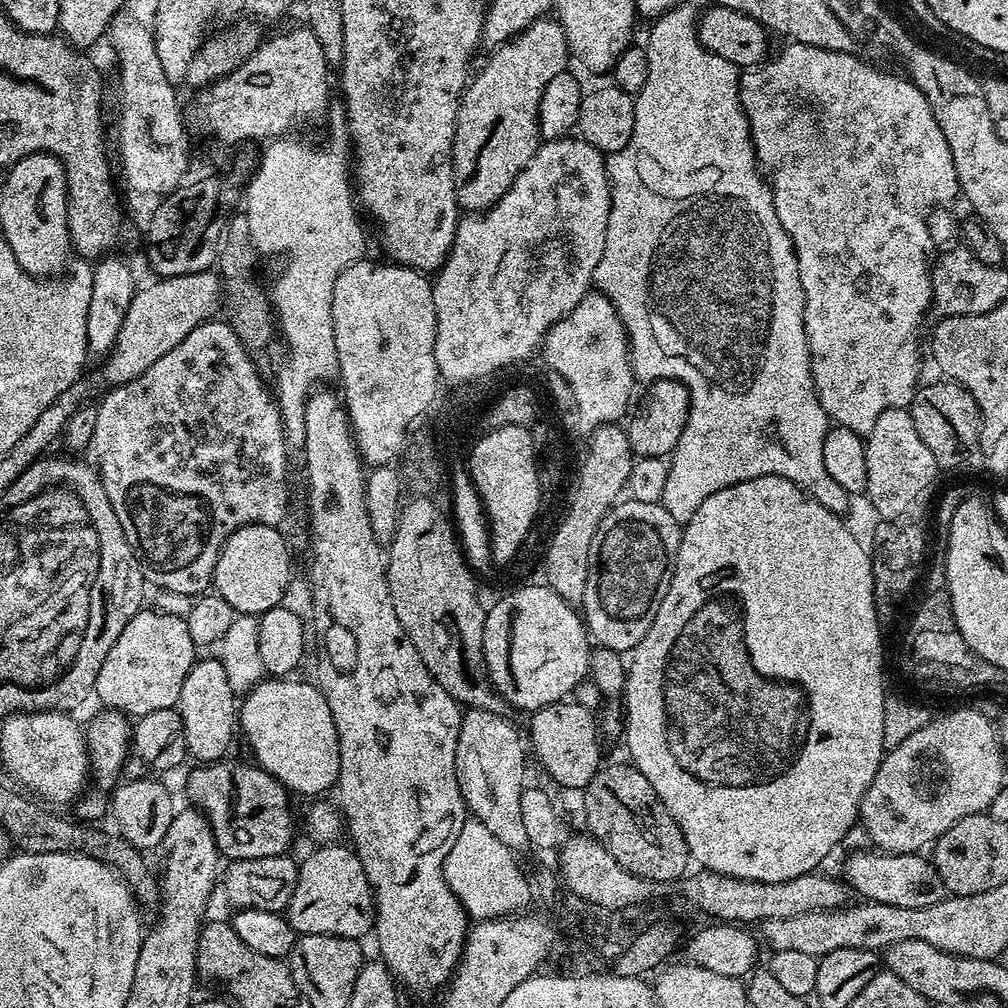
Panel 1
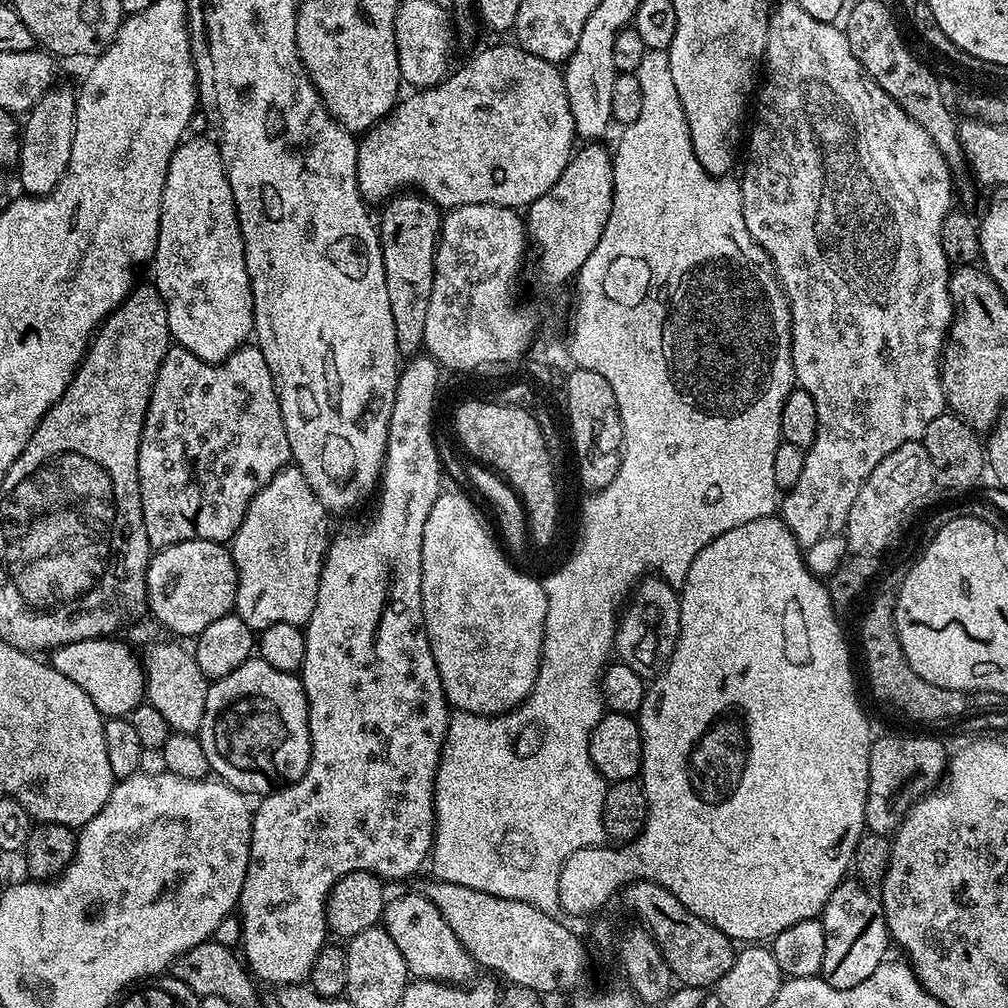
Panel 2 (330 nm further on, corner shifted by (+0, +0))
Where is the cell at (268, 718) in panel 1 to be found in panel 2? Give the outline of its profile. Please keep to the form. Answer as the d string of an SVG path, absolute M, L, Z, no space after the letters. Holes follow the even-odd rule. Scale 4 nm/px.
M249 658L245 664L238 666L238 670L209 683L206 710L202 714L198 738L202 742L202 750L206 750L209 769L223 783L249 797L263 798L281 786L302 779L312 757L312 743L308 725L308 699L301 677L291 672L274 670L274 666L265 660Z

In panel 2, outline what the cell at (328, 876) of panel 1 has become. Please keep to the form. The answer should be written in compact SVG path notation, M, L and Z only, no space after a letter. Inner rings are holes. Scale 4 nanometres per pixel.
M423 894L400 896L397 900L389 899L384 909L382 926L390 934L390 938L394 938L394 946L398 946L408 971L413 977L441 982L459 981L460 956L465 955L465 950L458 942L454 930L450 930L450 926L446 926L446 918L442 918L438 906L434 906L434 902L430 902Z

